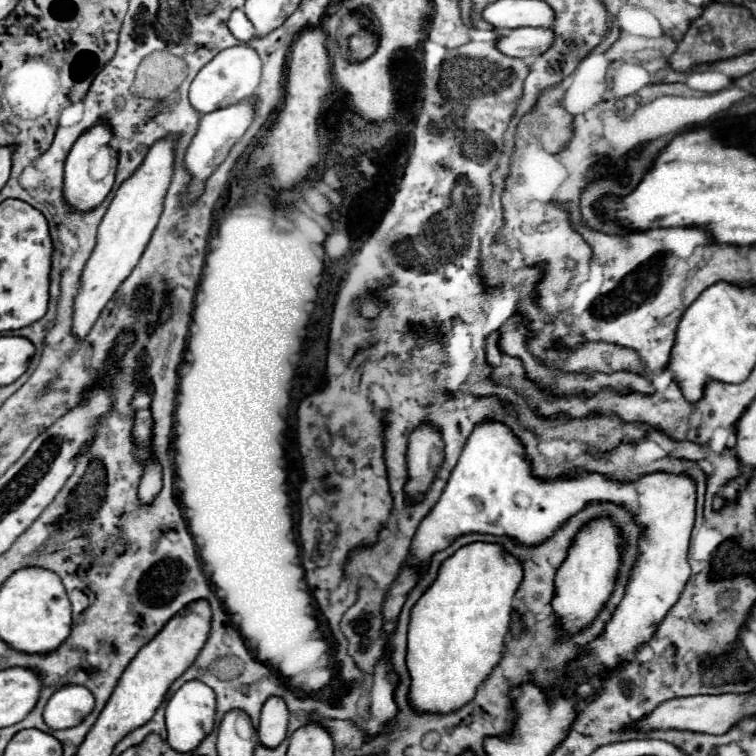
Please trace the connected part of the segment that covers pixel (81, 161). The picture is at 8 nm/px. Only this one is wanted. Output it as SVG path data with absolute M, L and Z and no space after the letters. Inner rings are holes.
M97 122L95 126L91 126L89 130L85 130L79 140L73 144L67 162L65 162L65 184L63 184L63 192L65 192L65 200L77 208L77 210L93 210L95 206L99 206L103 202L103 198L109 194L109 190L113 188L115 182L115 170L117 170L117 150L113 150L109 146L113 138L113 128L109 122ZM103 148L109 150L109 166L93 166L93 158L97 152L101 152Z

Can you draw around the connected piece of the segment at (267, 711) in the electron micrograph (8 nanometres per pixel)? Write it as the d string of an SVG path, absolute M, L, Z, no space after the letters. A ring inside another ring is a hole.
M271 696L263 704L261 710L261 724L259 724L259 740L267 748L279 746L287 736L287 724L289 724L289 708L283 698Z

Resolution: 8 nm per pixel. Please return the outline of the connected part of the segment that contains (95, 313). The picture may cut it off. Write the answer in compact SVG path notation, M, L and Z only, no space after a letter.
M167 134L165 138L157 140L149 152L145 154L143 164L135 170L131 178L127 178L107 214L103 216L103 222L99 224L99 234L97 234L97 246L85 264L85 270L81 274L81 288L75 298L75 314L73 314L73 332L79 338L85 338L89 334L91 326L99 318L101 310L105 304L113 298L121 282L131 274L131 270L137 266L157 222L163 212L163 198L167 194L167 188L173 178L173 162L175 162L175 146L177 146L179 136L177 134Z

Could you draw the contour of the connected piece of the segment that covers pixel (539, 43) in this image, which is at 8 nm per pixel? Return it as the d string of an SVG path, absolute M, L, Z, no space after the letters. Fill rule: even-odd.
M515 28L501 36L497 48L515 58L535 60L539 54L547 52L555 42L555 32L549 28Z

